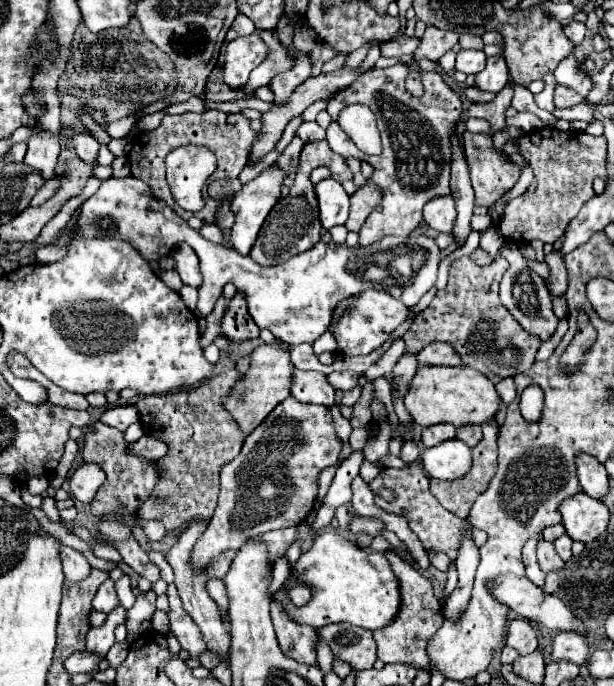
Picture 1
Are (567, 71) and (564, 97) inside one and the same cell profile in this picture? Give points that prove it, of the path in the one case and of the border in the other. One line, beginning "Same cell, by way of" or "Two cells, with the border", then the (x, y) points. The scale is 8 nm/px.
Two cells, with the border (557, 84), (572, 88), (572, 90), (578, 92), (585, 99)

